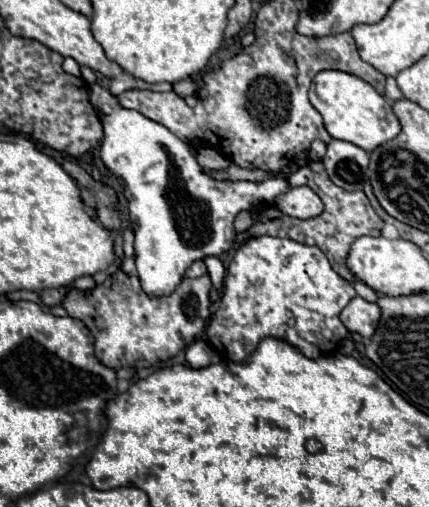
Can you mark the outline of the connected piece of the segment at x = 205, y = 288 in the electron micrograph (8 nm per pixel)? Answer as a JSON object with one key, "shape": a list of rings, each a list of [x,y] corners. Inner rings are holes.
{"shape":[[[117,270],[105,280],[105,284],[95,286],[89,294],[71,290],[63,306],[73,318],[83,320],[93,332],[95,354],[103,364],[115,370],[129,366],[151,368],[167,362],[193,340],[203,336],[211,318],[211,288],[211,278],[205,274],[195,280],[185,278],[177,292],[169,298],[153,298],[141,290],[137,276]]]}

